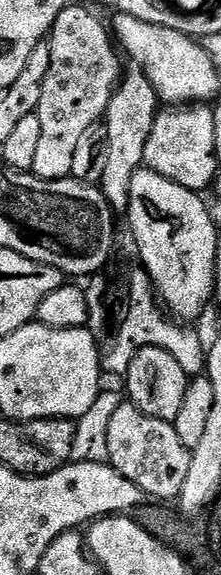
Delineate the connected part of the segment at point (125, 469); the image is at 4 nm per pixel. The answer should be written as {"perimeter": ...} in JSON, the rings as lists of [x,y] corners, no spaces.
{"perimeter":[[[123,401],[120,409],[112,416],[112,422],[108,425],[108,462],[115,467],[132,485],[142,490],[143,496],[154,501],[174,501],[184,489],[184,480],[188,478],[188,465],[192,458],[191,448],[180,441],[173,423],[160,421],[156,417],[148,417],[148,413],[142,413],[129,401]]]}

